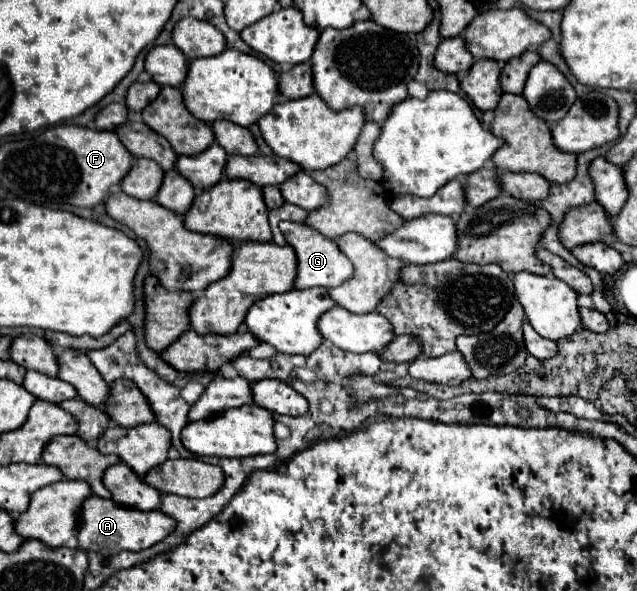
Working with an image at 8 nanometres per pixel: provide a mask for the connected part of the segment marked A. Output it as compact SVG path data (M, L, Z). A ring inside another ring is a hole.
M91 494L91 496L87 496L87 500L83 500L81 510L79 510L79 530L77 530L79 544L77 544L77 548L101 552L101 556L113 556L123 550L139 552L139 550L151 548L153 544L167 538L169 532L173 532L173 528L175 528L175 522L159 510L141 512L141 510L133 510L133 508L121 508L121 506L113 504L111 500L103 500L103 498Z

